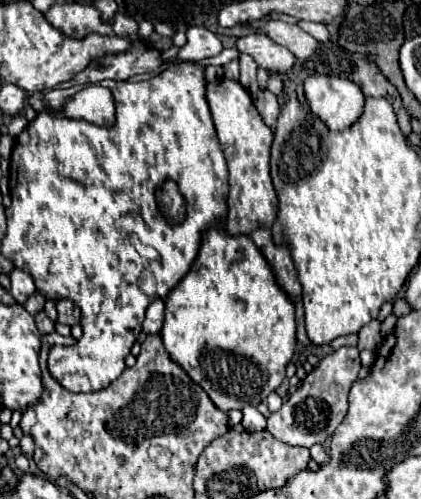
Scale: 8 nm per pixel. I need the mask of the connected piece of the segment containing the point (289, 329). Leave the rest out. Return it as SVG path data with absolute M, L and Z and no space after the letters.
M221 221L219 227L211 227L211 229L203 235L203 241L201 241L201 247L199 247L199 253L197 253L195 263L191 265L189 273L177 283L177 287L175 287L175 289L169 293L169 297L165 299L165 325L163 325L161 337L163 337L165 349L169 351L171 359L177 361L177 363L187 371L187 375L189 375L199 387L205 389L205 393L211 397L211 401L213 401L221 411L243 409L243 407L247 407L247 405L259 405L259 403L261 403L263 399L267 399L267 395L269 395L271 391L275 391L275 389L281 385L281 381L285 379L285 367L287 367L287 363L291 361L291 357L293 357L293 353L295 353L295 305L291 303L291 299L287 297L287 293L279 287L271 265L269 265L267 259L261 255L261 251L255 247L255 243L253 243L247 235L231 237L229 233L223 231L223 221Z

